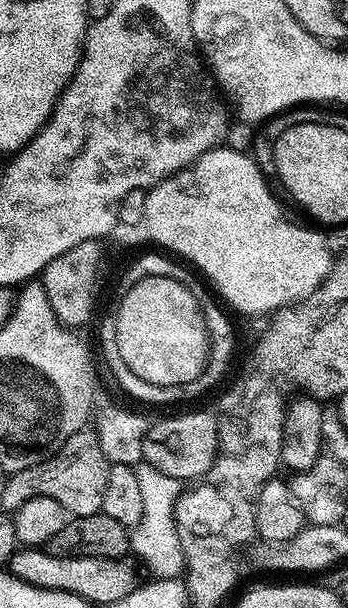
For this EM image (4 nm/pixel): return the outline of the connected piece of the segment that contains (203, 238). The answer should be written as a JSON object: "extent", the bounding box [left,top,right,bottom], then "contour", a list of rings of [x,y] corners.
{"extent":[143,148,331,315],"contour":[[[228,148],[208,150],[185,170],[163,179],[146,193],[143,226],[159,245],[166,246],[161,248],[200,271],[215,290],[217,285],[216,293],[239,313],[268,315],[307,297],[329,275],[331,265],[325,234],[292,222],[273,199],[269,186],[249,154]]]}

